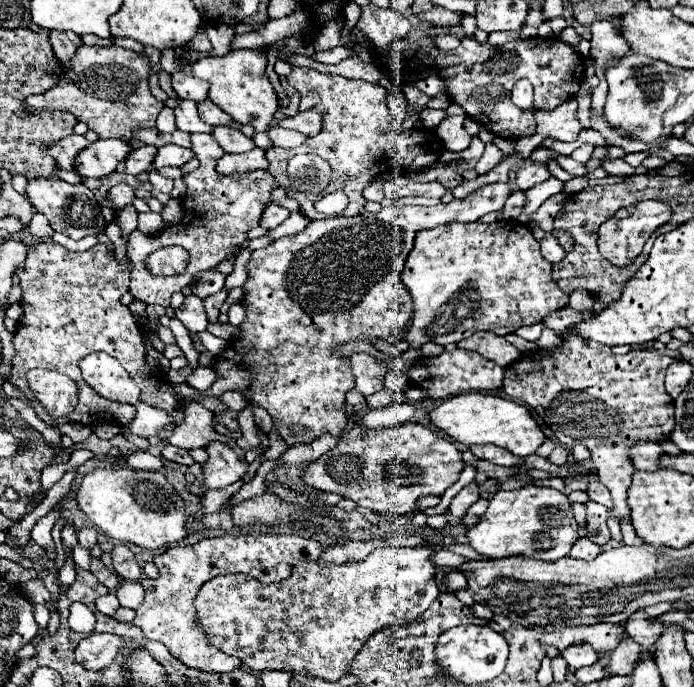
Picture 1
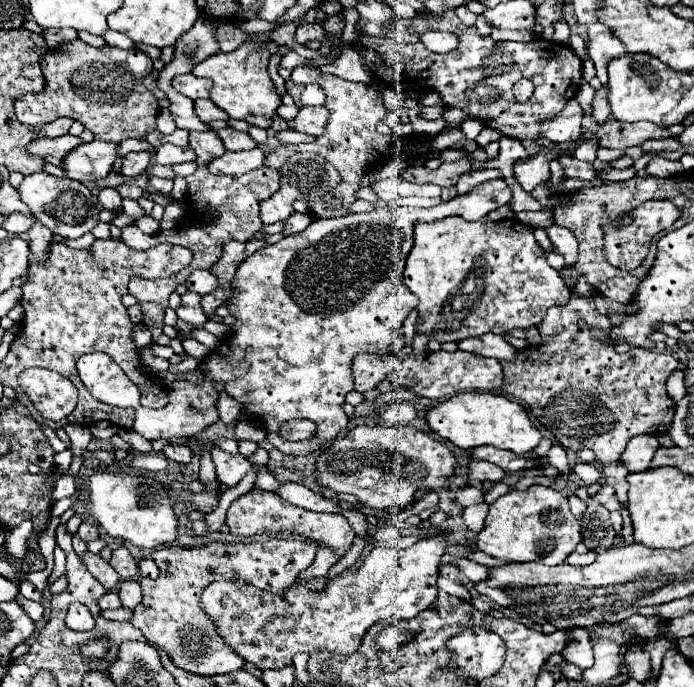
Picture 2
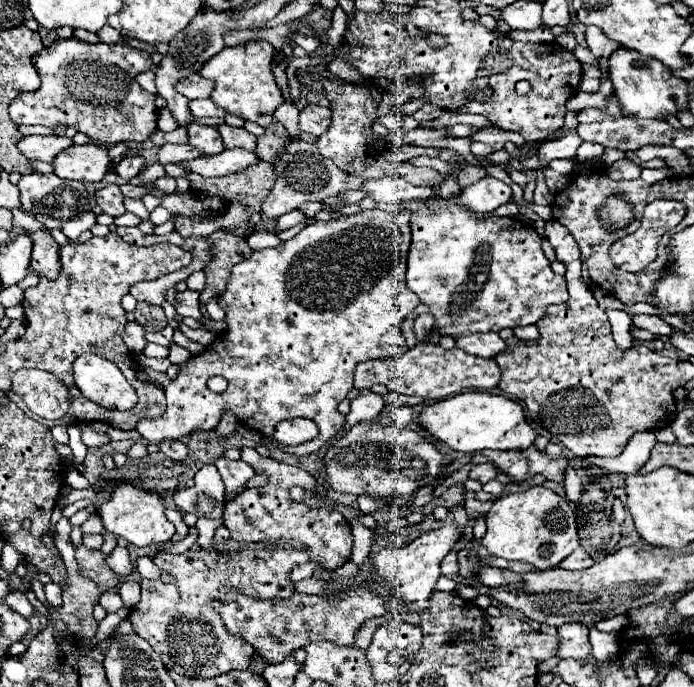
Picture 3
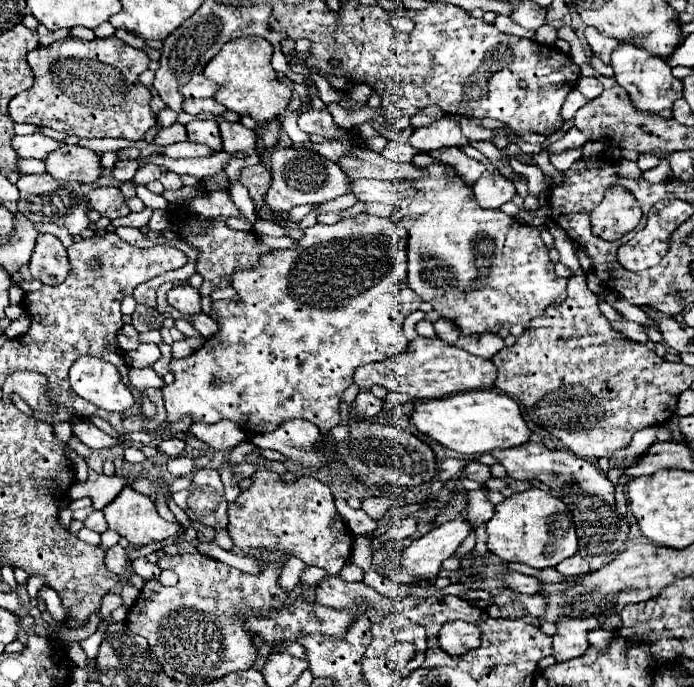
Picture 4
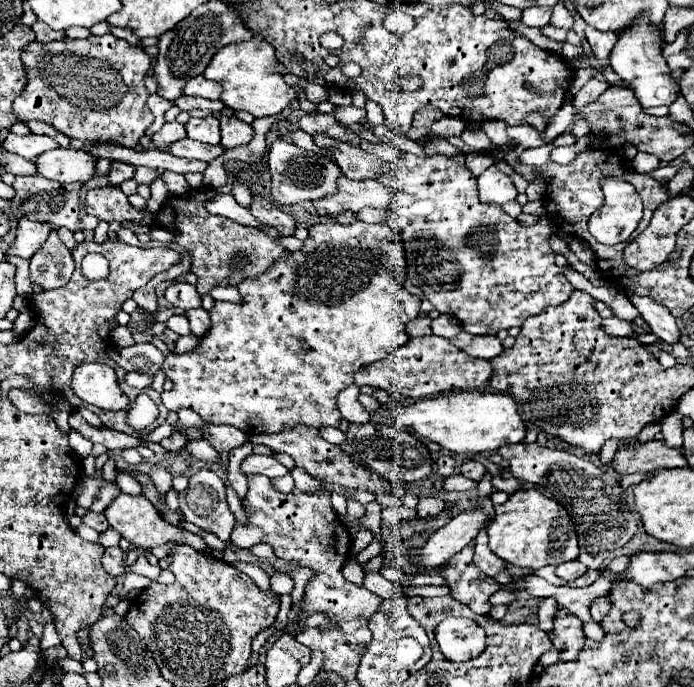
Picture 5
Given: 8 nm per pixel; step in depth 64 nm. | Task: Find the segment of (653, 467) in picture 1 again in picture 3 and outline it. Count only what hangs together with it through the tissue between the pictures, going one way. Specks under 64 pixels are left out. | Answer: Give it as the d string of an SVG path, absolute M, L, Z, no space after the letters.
M636 432L624 452L618 458L589 456L584 459L595 464L602 472L620 472L620 474L638 474L640 468L648 462L652 448L656 446L654 432Z

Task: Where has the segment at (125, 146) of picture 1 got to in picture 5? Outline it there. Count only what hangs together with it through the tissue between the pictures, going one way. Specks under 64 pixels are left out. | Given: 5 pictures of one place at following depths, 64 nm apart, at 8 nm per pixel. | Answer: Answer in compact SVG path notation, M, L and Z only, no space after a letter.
M56 148L36 158L38 174L56 182L88 182L96 176L96 158L74 148Z

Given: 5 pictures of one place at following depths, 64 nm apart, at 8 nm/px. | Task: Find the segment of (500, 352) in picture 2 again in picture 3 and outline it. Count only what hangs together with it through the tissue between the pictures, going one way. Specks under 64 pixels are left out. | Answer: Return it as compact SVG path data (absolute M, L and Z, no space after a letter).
M488 332L484 336L464 336L460 340L456 340L456 346L462 348L468 354L476 354L482 358L494 358L500 352L506 350L506 342L496 334L496 332Z

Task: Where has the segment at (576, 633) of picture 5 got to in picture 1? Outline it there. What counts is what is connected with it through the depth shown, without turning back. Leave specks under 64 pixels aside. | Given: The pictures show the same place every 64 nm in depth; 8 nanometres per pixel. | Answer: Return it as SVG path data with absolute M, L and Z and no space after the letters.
M572 644L564 650L564 660L568 662L568 666L572 670L578 670L578 668L584 668L584 666L592 666L596 660L598 660L598 654L592 650L590 644Z

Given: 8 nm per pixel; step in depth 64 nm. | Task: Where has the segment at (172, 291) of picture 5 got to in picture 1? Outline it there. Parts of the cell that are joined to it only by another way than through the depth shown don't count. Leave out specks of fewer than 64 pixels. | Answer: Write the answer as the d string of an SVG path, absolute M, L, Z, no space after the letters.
M190 294L186 296L184 304L176 310L176 318L188 328L190 334L198 334L198 332L204 332L206 326L208 326L208 320L206 320L206 312L204 312L204 300Z

